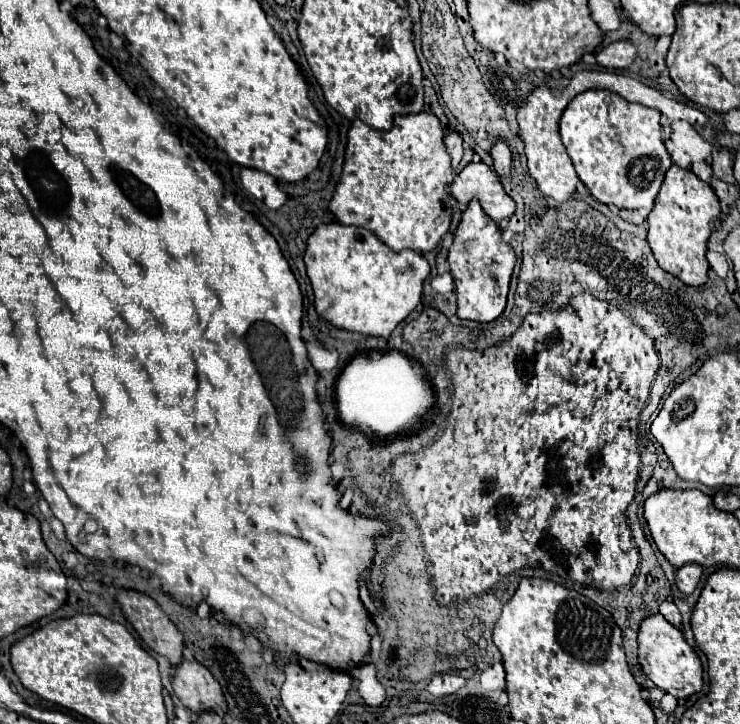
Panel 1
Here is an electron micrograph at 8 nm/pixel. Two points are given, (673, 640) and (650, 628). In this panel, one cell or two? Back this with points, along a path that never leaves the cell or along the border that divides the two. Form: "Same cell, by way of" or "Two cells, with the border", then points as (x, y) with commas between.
Same cell, by way of (673, 634), (654, 628)

